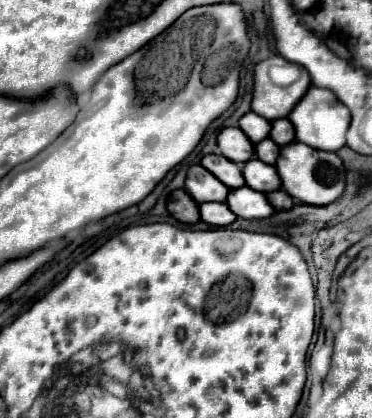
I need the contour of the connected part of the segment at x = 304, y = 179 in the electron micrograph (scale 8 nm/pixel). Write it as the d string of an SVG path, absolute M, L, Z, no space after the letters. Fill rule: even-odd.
M291 142L289 146L281 148L279 160L275 164L281 180L283 180L283 190L301 204L313 204L313 206L327 206L343 194L345 186L345 176L347 170L343 166L343 160L335 152L325 152L325 150L313 150L311 146L305 146L301 142Z

